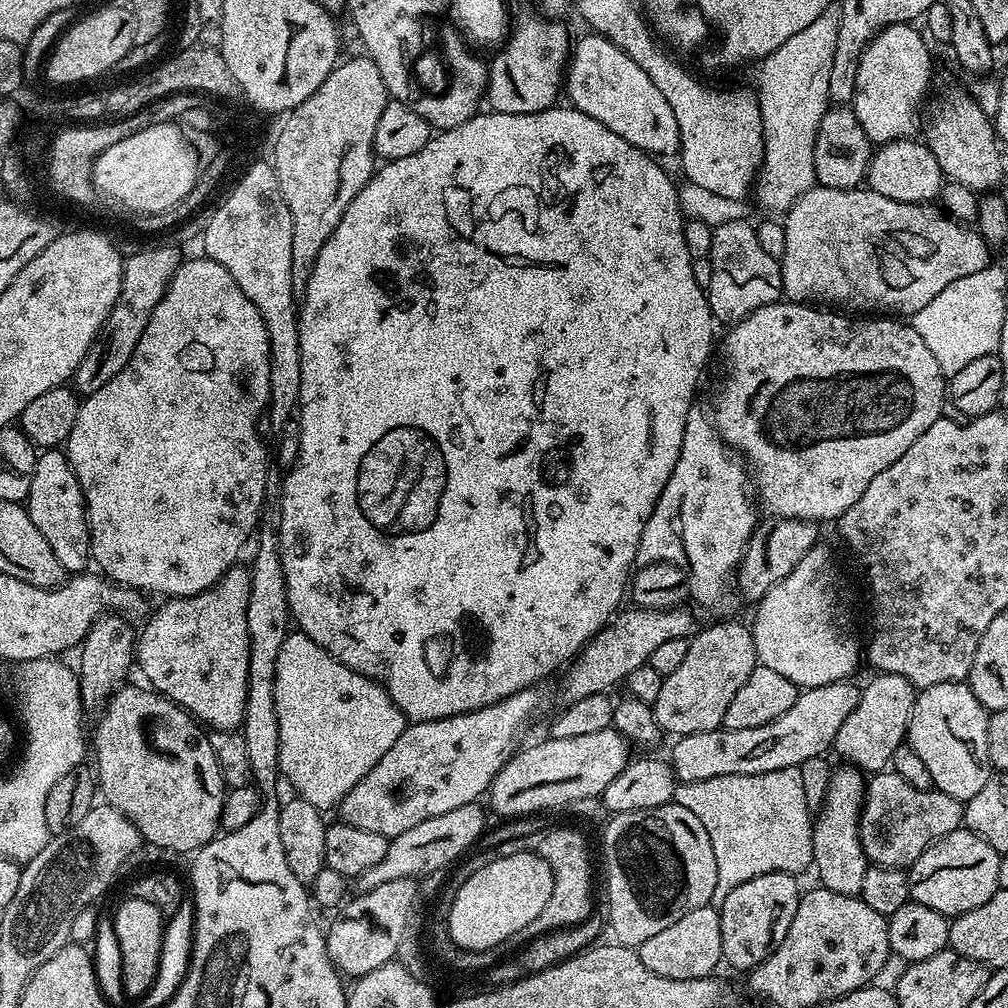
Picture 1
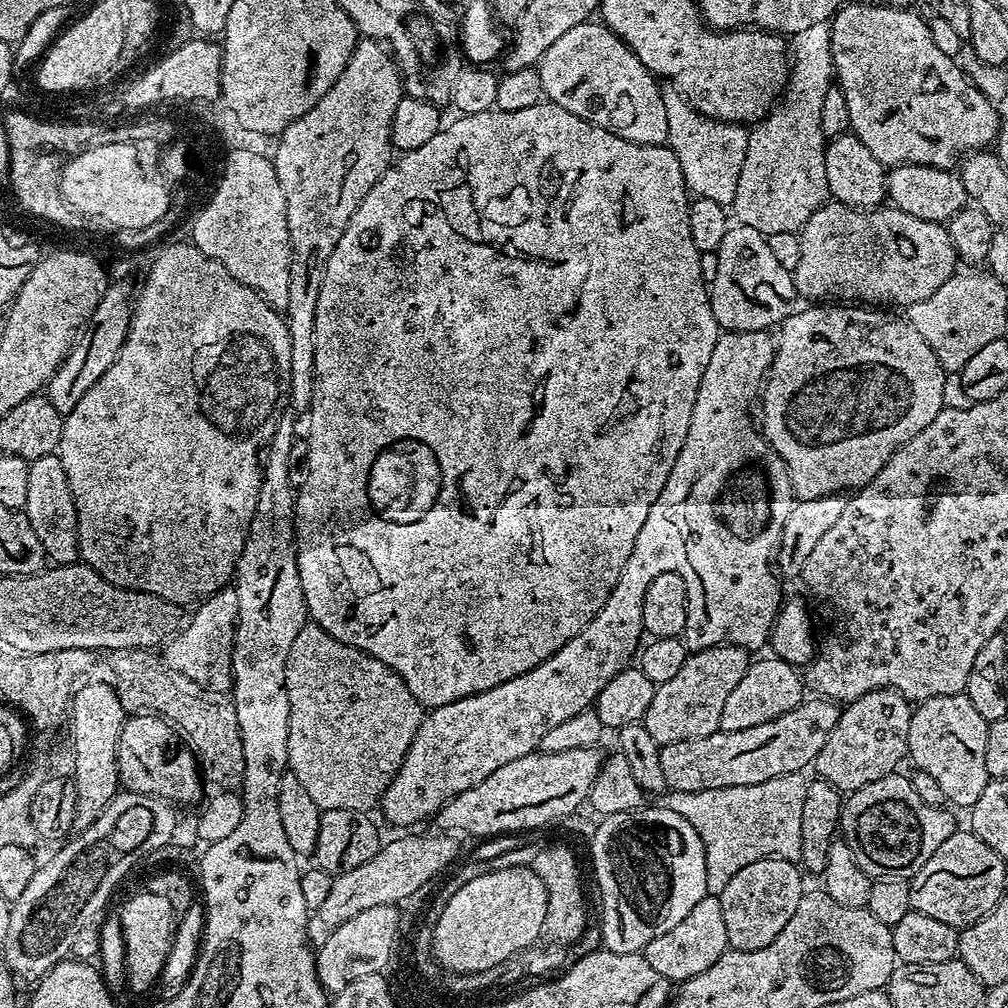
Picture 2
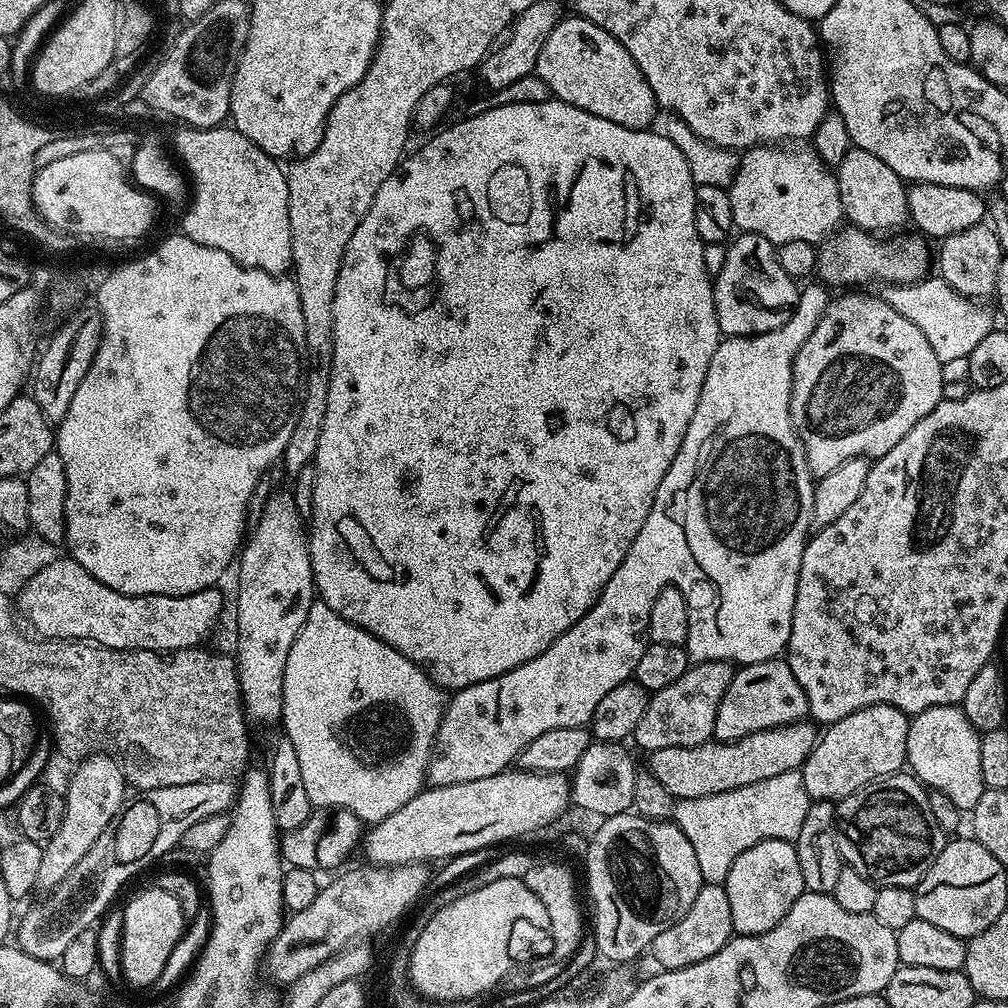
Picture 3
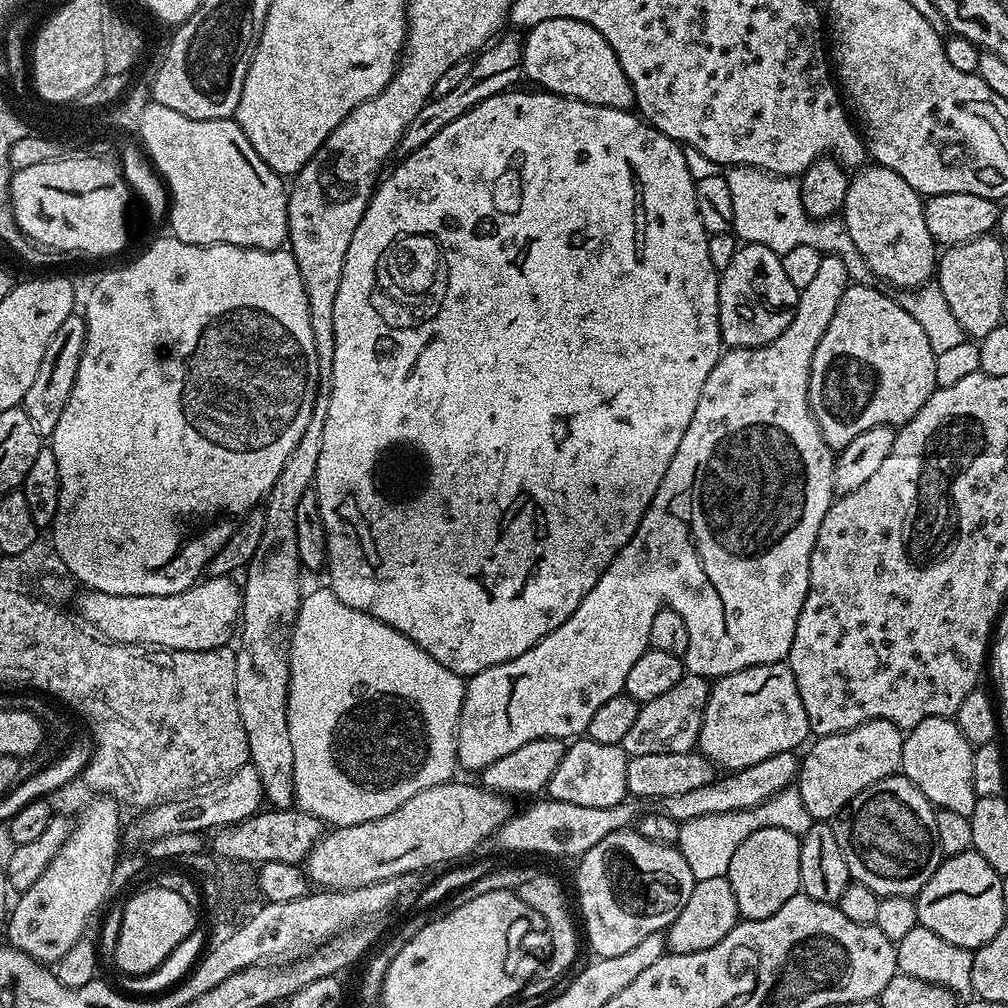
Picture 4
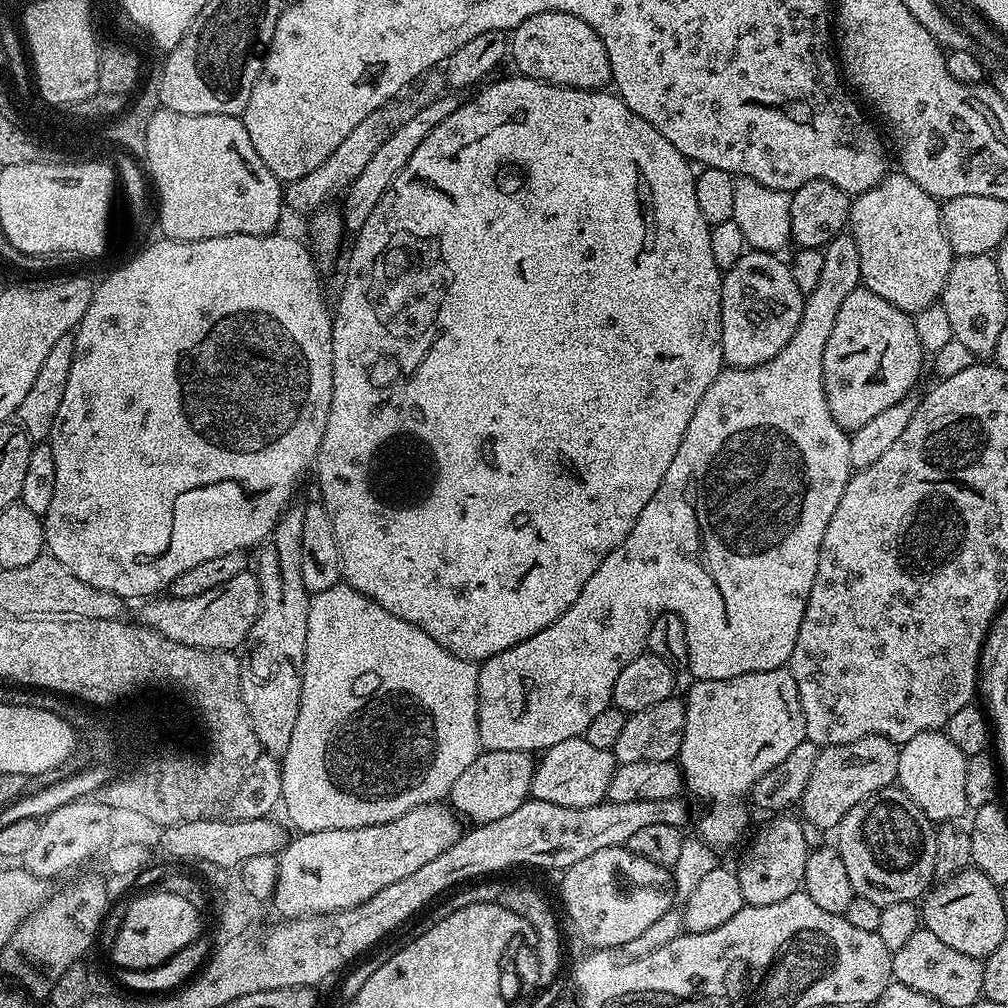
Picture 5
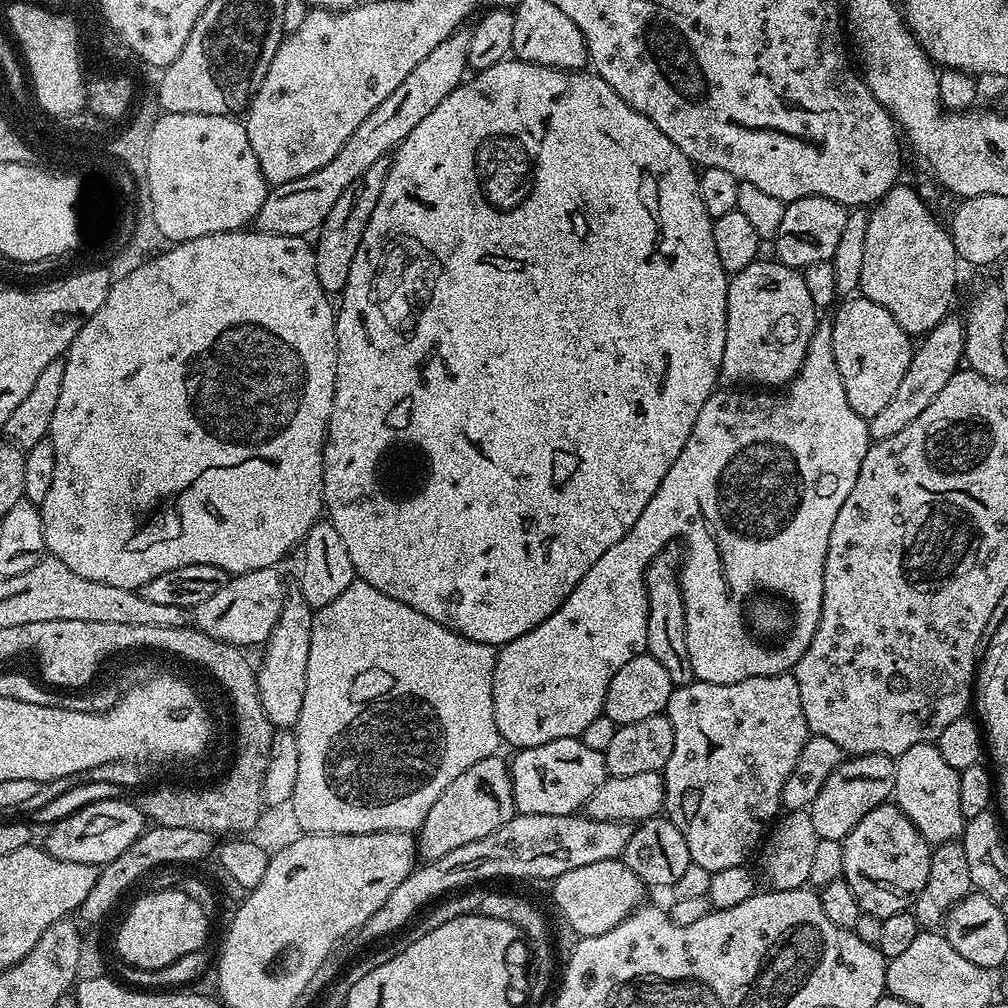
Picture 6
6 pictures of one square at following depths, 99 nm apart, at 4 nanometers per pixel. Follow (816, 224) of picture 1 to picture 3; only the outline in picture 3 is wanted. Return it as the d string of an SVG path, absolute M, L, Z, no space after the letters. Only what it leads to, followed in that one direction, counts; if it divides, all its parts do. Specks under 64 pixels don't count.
M855 226L841 227L819 245L815 275L833 289L834 287L843 289L845 286L868 286L864 284L872 284L875 280L881 280L881 285L884 286L916 284L919 280L925 279L930 272L928 248L923 244L925 241L919 235L916 236L904 236L901 240L892 240L896 238L881 238Z

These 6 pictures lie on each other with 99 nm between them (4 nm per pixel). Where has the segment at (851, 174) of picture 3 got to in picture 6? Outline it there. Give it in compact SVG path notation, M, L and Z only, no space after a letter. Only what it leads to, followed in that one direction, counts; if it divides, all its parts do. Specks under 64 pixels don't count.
M904 182L897 183L877 200L871 211L868 212L866 226L866 242L862 249L862 278L859 291L870 302L878 302L878 306L886 306L890 314L894 314L894 322L902 326L909 337L923 337L938 322L942 322L953 311L952 303L956 300L956 264L958 257L954 250L952 233L936 221L931 212L929 201L920 197L915 187L907 188Z

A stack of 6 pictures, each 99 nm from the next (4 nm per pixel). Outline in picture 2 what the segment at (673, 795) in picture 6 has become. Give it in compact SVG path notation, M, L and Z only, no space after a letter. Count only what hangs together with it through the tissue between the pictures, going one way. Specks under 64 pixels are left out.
M779 658L771 659L753 659L749 663L746 674L742 674L742 682L738 682L738 686L734 686L734 691L726 697L720 731L750 730L750 726L762 726L762 722L770 722L794 710L794 706L798 706L805 699L806 684L801 673L800 676L796 673L799 672L797 665L788 664Z

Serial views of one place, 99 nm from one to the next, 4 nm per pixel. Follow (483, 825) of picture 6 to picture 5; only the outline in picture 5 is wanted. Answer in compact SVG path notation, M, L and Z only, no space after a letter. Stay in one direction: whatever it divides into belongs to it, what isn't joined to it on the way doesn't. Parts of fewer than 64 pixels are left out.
M522 750L481 751L474 762L470 762L470 766L458 774L454 786L450 786L447 803L465 821L472 820L468 822L473 825L498 822L498 818L506 818L506 814L518 810L518 806L522 806L531 797L535 769L533 753Z

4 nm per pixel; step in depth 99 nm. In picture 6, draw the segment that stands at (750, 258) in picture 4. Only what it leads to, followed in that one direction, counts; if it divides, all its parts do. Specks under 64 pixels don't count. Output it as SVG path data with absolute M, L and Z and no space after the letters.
M758 258L746 270L735 273L728 281L726 294L726 350L722 350L719 383L724 386L763 386L776 390L787 385L800 372L818 323L814 298L806 291L806 282L797 269L775 258Z

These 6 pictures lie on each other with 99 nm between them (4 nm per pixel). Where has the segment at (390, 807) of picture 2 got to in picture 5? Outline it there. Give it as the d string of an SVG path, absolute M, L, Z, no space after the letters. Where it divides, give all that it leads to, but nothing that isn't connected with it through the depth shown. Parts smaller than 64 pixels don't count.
M841 234L834 237L830 243L824 245L822 251L824 254L822 258L822 278L818 282L818 287L806 297L800 325L798 326L798 330L790 338L790 342L786 342L784 349L774 358L770 358L768 364L759 364L753 368L725 367L718 374L718 378L714 378L714 382L706 390L706 394L702 394L702 402L698 402L698 410L694 410L694 418L690 418L690 426L686 426L686 434L682 438L682 446L678 446L678 454L674 454L674 458L670 461L670 467L666 470L666 478L662 478L662 486L658 486L658 490L654 490L654 498L650 498L650 502L646 502L646 510L642 510L642 514L638 514L638 522L634 522L630 534L626 534L626 538L621 544L604 559L602 566L598 566L598 570L594 570L594 574L590 574L586 586L582 586L582 594L578 594L578 598L570 606L570 610L566 610L566 614L559 616L554 623L543 628L538 634L534 634L530 638L526 638L522 642L510 646L510 650L506 650L502 654L494 654L489 660L483 661L479 665L478 696L480 698L480 705L478 706L478 734L480 735L481 749L489 752L493 752L494 750L522 750L523 752L542 754L550 746L558 746L558 742L566 742L575 736L583 736L585 730L590 726L590 722L594 722L594 718L598 718L598 714L602 714L602 710L606 710L612 704L612 687L614 686L614 682L618 682L618 674L622 674L622 670L626 670L626 666L630 666L630 662L634 658L645 655L648 647L648 631L654 622L654 618L662 612L673 612L675 616L682 618L682 622L686 626L688 651L694 654L694 664L696 660L696 674L694 674L696 680L725 680L726 678L741 676L742 674L765 672L766 670L774 670L775 668L782 668L787 665L790 654L794 650L794 642L798 638L798 630L802 626L802 618L806 610L808 595L814 586L814 574L818 574L818 554L822 546L822 534L826 534L826 526L830 526L830 518L834 518L834 510L842 498L842 490L846 490L848 478L854 471L852 459L850 458L849 433L845 429L840 428L838 422L834 422L834 414L830 414L830 406L824 393L822 354L826 354L826 342L830 342L830 334L834 331L834 318L838 318L838 310L842 310L842 302L846 302L846 298L850 298L850 294L855 288L861 287L860 259L858 258L858 246L850 234Z

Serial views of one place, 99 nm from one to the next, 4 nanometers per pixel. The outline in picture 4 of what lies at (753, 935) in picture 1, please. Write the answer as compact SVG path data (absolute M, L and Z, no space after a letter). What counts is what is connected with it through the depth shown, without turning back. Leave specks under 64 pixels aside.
M763 828L748 833L734 858L730 858L728 881L734 886L734 899L738 901L738 910L745 920L770 918L782 910L790 898L800 892L798 858L800 857L800 837L790 834L790 830L781 828Z

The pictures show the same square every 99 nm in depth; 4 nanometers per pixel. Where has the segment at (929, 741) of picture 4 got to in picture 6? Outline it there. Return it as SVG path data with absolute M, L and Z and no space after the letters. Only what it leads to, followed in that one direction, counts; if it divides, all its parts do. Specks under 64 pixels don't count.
M929 742L910 746L901 756L895 757L896 761L896 791L894 793L894 803L900 807L902 814L914 822L918 834L928 840L929 845L935 846L947 840L960 840L964 835L964 825L966 823L962 814L962 793L958 790L960 774L954 770L954 766L949 766L942 754L938 754L935 743Z

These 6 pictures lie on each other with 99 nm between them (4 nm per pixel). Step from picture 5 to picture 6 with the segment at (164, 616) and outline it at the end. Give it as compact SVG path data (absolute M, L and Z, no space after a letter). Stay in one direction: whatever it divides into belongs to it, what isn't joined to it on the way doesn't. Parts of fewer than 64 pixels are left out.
M271 567L232 576L218 594L202 602L202 606L191 609L191 623L198 630L210 634L210 638L218 638L236 648L251 650L255 644L256 647L264 645L282 614L286 599L284 580L276 571L275 567Z

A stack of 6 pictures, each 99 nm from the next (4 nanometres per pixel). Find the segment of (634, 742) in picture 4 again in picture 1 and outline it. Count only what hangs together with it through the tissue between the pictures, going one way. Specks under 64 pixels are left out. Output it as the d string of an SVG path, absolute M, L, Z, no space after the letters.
M724 620L699 632L700 629L688 640L686 659L674 674L664 677L662 690L658 690L658 698L651 704L661 733L669 732L672 738L721 727L734 694L742 690L746 678L758 666L752 630L747 623Z

